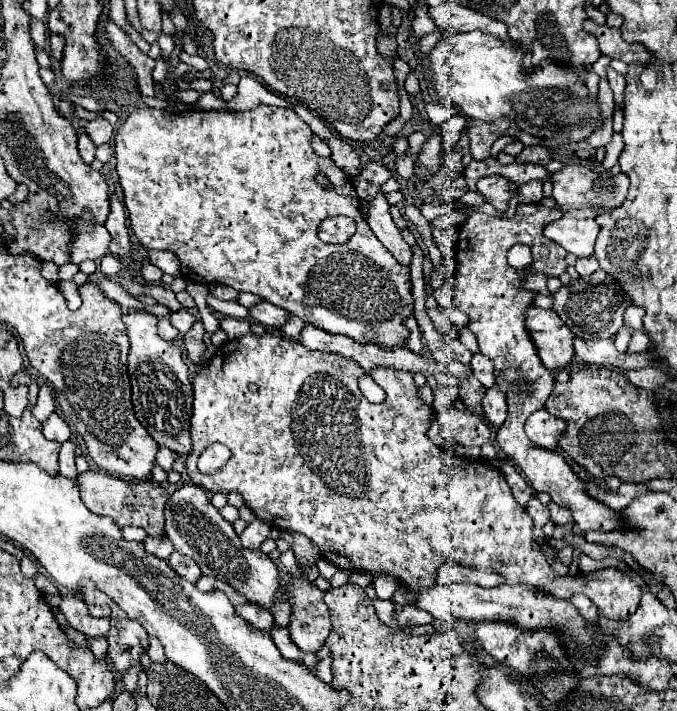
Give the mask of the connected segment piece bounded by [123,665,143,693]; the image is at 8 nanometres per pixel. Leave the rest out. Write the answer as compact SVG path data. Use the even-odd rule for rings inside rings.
M135 665L135 667L131 667L131 669L123 675L123 685L125 685L125 689L127 689L129 693L135 693L135 691L137 691L137 675L139 675L141 669L143 669L141 665Z

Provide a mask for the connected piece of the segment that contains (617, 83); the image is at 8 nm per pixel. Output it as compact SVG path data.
M609 67L607 79L609 79L609 85L611 85L613 93L615 93L615 105L623 107L623 91L625 91L625 85L627 85L627 83L625 83L625 77L619 75L619 73L615 73L615 71Z

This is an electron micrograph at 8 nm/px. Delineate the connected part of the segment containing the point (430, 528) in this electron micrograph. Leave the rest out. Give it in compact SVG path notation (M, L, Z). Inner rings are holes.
M247 333L235 341L225 341L217 353L213 355L213 359L209 361L207 369L203 369L201 373L195 375L193 379L193 419L191 419L191 441L193 441L193 451L187 455L185 459L185 469L187 469L187 475L189 479L195 483L195 485L201 485L205 487L207 491L213 491L213 493L239 493L243 499L245 499L245 505L255 513L257 519L277 527L279 531L295 531L295 533L303 533L305 537L309 537L321 551L321 555L333 563L335 567L339 569L345 569L345 571L365 571L365 573L371 573L371 575L391 575L395 577L405 589L413 591L413 593L419 593L421 589L429 589L429 587L435 587L437 585L437 569L449 561L449 559L455 559L459 565L463 567L469 567L469 569L491 569L495 573L499 573L507 585L519 585L519 583L529 583L529 585L535 585L539 591L543 593L551 593L555 599L565 599L569 601L573 595L577 593L583 593L587 595L595 607L599 607L599 613L609 617L609 619L627 619L629 615L633 615L633 611L637 611L639 607L639 597L641 597L641 587L637 583L633 583L633 579L621 571L621 569L615 569L615 567L609 567L609 569L599 569L599 571L593 571L589 575L555 575L553 569L549 567L547 563L547 547L549 547L549 541L537 541L533 539L533 519L527 515L525 507L521 507L503 473L489 465L485 459L461 459L461 457L453 457L449 451L441 449L441 447L435 447L429 439L427 439L427 429L433 421L433 409L419 397L419 387L415 385L413 381L413 375L407 373L407 371L395 371L395 369L385 369L385 367L375 367L369 371L371 379L383 387L385 391L385 401L383 403L371 403L363 397L361 389L359 389L359 379L367 375L367 371L353 359L347 359L343 355L331 355L331 353L323 353L323 351L311 351L307 347L303 347L301 343L297 341L291 341L289 337L281 337L281 335L275 335L275 333L263 333L263 335L253 335L253 333ZM249 383L255 383L259 389L257 391L251 391L249 389ZM209 443L223 443L231 449L231 459L229 463L213 473L213 475L203 475L199 469L197 469L197 459L201 455L201 451L209 445Z

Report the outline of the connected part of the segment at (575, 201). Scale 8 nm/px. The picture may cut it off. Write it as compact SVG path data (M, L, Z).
M565 165L561 171L557 171L553 177L553 199L561 207L591 207L597 211L611 211L619 207L629 191L629 177L625 173L613 175L611 171L589 171L581 165Z

